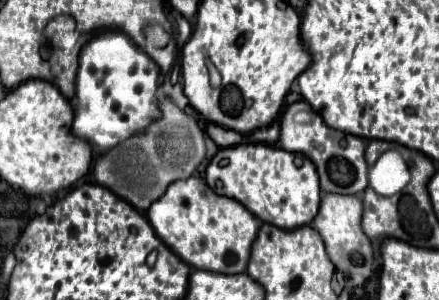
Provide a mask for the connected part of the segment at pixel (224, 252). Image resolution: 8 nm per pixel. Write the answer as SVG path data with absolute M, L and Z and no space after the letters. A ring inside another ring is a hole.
M199 177L175 181L149 207L147 219L157 237L193 269L215 273L245 271L251 243L257 237L259 221L239 201L213 193Z

